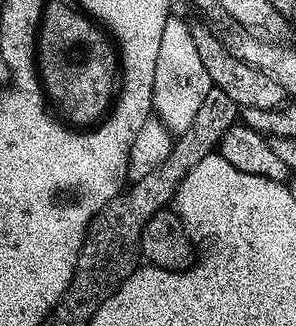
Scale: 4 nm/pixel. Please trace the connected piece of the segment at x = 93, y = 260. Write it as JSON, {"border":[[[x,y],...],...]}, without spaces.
{"border":[[[211,88],[208,96],[204,96],[200,109],[196,111],[196,117],[192,120],[192,128],[188,128],[185,134],[179,135],[174,141],[173,151],[168,154],[164,163],[156,168],[154,172],[144,176],[143,180],[134,182],[126,191],[123,191],[108,203],[106,207],[99,210],[96,217],[90,222],[86,230],[85,240],[81,252],[78,255],[77,266],[74,269],[77,274],[122,274],[123,279],[136,270],[141,259],[141,238],[144,225],[156,214],[165,209],[176,197],[179,187],[185,176],[200,162],[200,160],[213,153],[218,141],[228,132],[228,128],[236,125],[240,118],[240,107],[231,100],[227,94]]]}

